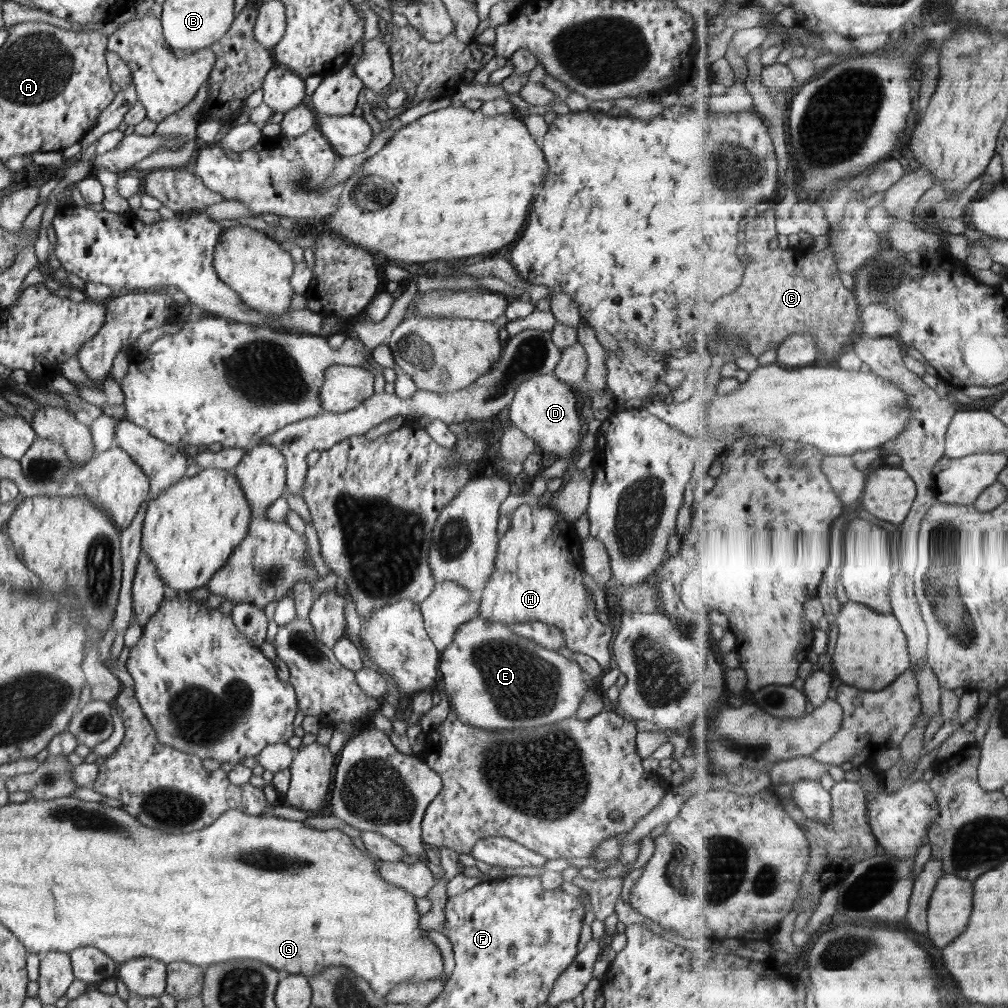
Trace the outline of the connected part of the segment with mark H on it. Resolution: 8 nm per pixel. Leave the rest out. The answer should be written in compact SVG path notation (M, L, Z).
M523 503L511 514L510 527L499 539L494 561L495 571L490 575L486 586L480 592L479 616L492 622L507 625L538 621L558 627L563 632L565 646L574 653L593 656L604 672L611 670L612 654L610 640L612 627L604 625L598 619L592 592L584 585L583 556L579 552L580 544L572 523L548 506L535 506Z

